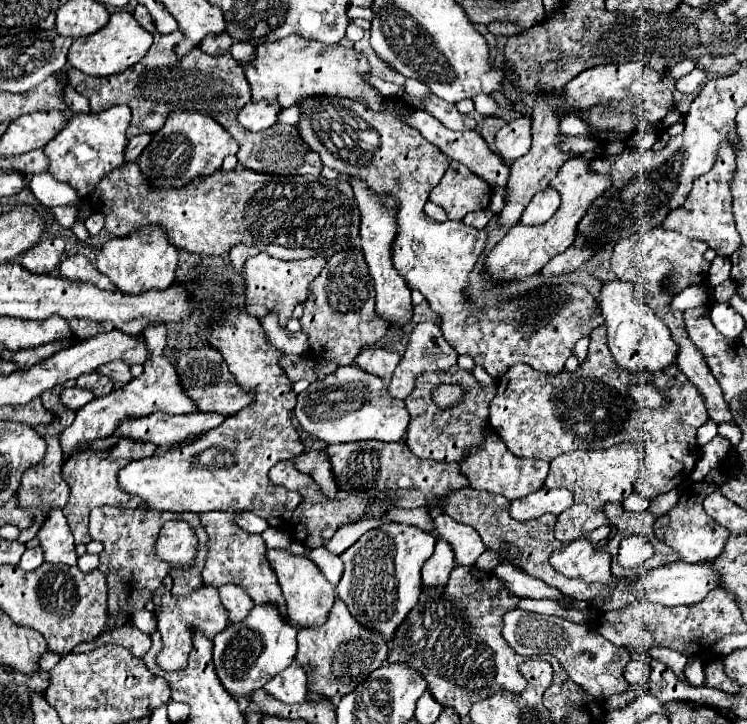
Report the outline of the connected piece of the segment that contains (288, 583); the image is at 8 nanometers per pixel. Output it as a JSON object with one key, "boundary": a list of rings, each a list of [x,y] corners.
{"boundary":[[[267,550],[267,560],[279,578],[279,584],[281,584],[281,590],[285,596],[285,604],[287,604],[289,620],[301,628],[321,626],[327,620],[329,610],[335,604],[333,584],[327,582],[327,578],[321,574],[321,570],[311,560],[293,556],[285,550]]]}

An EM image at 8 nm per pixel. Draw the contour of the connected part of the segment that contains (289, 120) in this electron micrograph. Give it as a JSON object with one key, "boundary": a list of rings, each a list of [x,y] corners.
{"boundary":[[[291,106],[289,110],[280,111],[280,113],[278,114],[277,123],[295,125],[297,118],[299,118],[299,110],[297,110],[295,106]]]}

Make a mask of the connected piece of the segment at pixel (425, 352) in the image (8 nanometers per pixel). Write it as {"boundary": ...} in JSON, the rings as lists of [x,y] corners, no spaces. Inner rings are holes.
{"boundary":[[[423,322],[419,326],[415,326],[411,338],[409,338],[409,344],[407,344],[407,350],[397,366],[397,370],[393,372],[393,378],[387,386],[387,392],[397,398],[397,400],[405,400],[409,396],[409,392],[413,392],[415,388],[415,380],[421,372],[437,372],[437,370],[449,370],[451,366],[457,364],[457,352],[449,346],[449,342],[443,338],[443,332],[437,324],[433,322]]]}

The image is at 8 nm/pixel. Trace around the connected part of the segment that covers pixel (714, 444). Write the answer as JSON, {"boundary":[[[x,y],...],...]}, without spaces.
{"boundary":[[[719,434],[711,442],[701,446],[701,458],[695,464],[695,470],[693,470],[691,478],[695,482],[701,482],[711,468],[717,468],[723,462],[723,458],[727,456],[729,448],[731,448],[731,442],[727,438],[723,438],[723,436],[719,436]]]}

